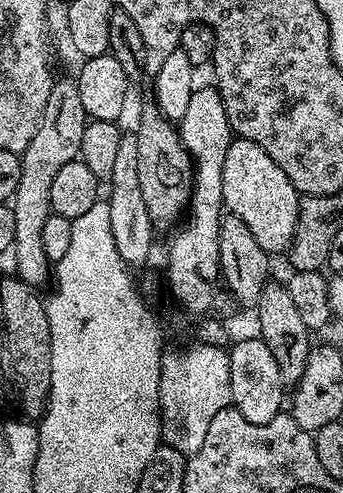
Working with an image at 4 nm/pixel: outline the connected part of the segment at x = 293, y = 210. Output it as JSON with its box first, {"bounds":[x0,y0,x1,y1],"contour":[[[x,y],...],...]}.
{"bounds":[222,139,302,254],"contour":[[[233,139],[230,150],[226,150],[226,166],[222,166],[222,198],[225,209],[246,222],[262,250],[284,254],[291,248],[302,196],[262,146],[249,140]]]}

